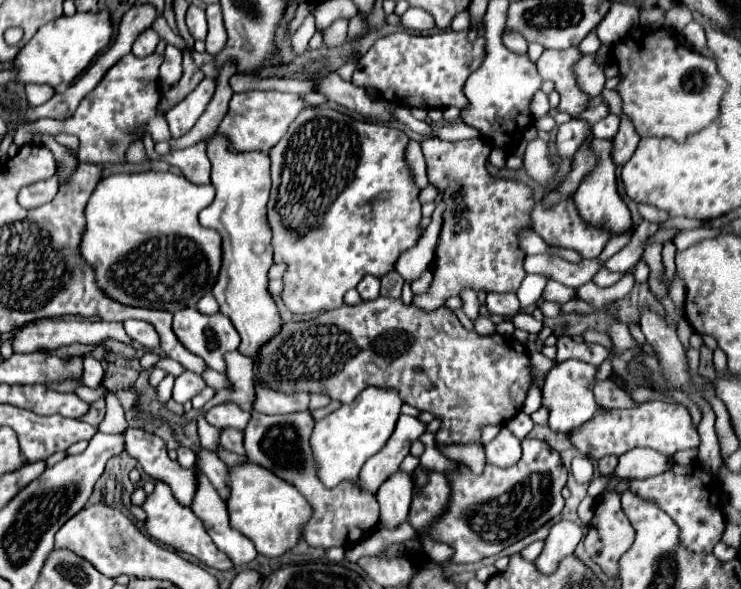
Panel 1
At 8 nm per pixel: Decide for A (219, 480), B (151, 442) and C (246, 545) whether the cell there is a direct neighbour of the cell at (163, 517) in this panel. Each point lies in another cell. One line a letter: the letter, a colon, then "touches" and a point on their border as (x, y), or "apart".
A: apart
B: touches (173, 493)
C: touches (211, 537)

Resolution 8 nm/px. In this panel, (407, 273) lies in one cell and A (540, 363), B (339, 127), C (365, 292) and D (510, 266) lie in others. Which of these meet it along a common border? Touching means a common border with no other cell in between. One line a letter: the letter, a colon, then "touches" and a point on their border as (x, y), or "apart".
A: apart
B: touches (409, 249)
C: apart
D: touches (439, 233)

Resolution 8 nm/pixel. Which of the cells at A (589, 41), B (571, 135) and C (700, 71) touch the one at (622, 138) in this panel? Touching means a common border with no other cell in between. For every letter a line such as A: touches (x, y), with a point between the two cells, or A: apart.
A: apart
B: apart
C: touches (632, 126)

